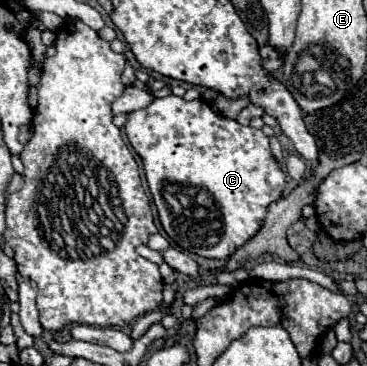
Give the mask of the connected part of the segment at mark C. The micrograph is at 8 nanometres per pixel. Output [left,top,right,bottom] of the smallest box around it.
[124,96,286,260]

